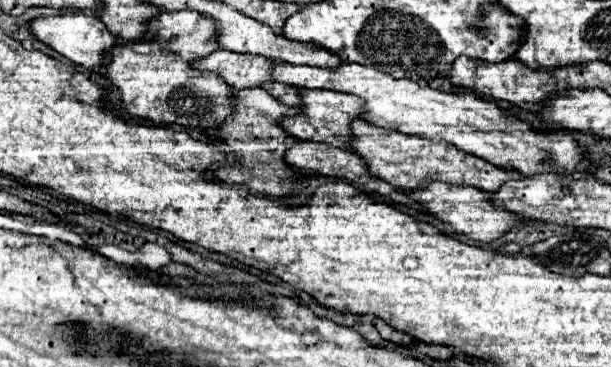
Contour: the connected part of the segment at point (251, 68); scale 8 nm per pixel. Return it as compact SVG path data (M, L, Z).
M218 49L206 59L196 61L198 71L214 71L220 73L234 89L252 89L252 87L264 87L272 97L280 99L284 105L298 107L300 97L298 89L292 85L284 85L272 79L272 67L274 63L258 57L258 55L240 55L232 51Z

